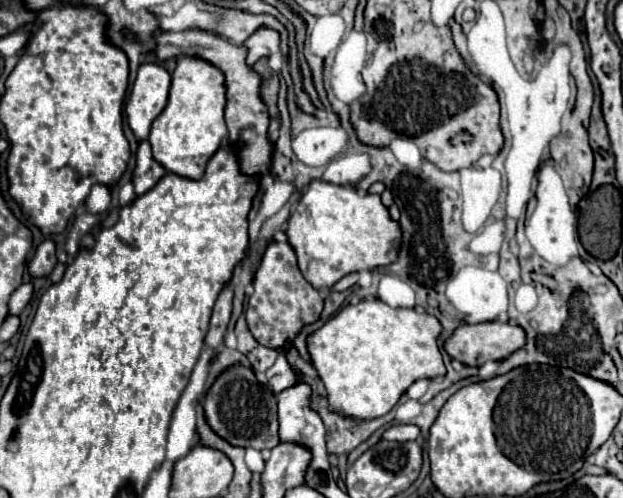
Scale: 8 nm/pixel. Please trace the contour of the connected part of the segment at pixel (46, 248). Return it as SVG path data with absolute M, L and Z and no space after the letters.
M46 238L34 252L28 268L30 268L30 274L32 278L36 276L48 276L56 264L56 254L54 254L54 242L50 238Z

